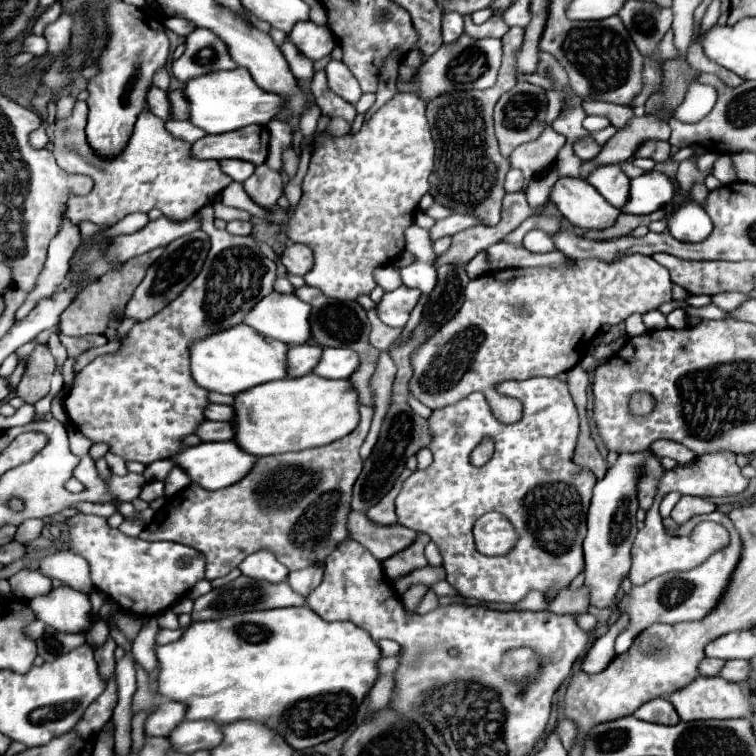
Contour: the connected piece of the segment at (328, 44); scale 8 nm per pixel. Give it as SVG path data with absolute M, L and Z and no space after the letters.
M310 20L296 22L288 38L310 60L320 60L328 56L336 46L336 38L326 26L318 26Z

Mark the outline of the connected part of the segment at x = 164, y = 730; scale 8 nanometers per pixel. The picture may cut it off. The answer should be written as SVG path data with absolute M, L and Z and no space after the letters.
M164 702L160 704L144 724L144 734L146 736L166 736L178 722L184 720L186 706L180 702Z

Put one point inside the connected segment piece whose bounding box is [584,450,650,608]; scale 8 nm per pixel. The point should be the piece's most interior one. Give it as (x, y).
(612, 516)

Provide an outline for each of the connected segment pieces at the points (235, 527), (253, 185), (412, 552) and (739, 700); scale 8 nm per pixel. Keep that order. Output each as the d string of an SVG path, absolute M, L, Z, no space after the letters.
M360 406L360 422L358 426L340 440L334 440L320 448L308 448L300 452L286 452L276 456L262 456L254 462L250 472L236 484L208 492L198 484L190 484L182 492L166 498L164 506L156 510L152 522L140 532L142 540L170 541L186 544L202 552L208 560L206 564L206 580L214 580L218 576L226 576L232 568L236 568L246 556L260 548L274 550L278 560L288 570L302 570L314 562L322 562L342 540L346 540L346 520L350 512L352 486L362 470L362 458L358 454L372 422L374 408Z
M268 164L256 166L256 172L244 182L244 190L260 206L274 206L282 196L282 176Z
M418 534L418 540L412 546L408 546L406 550L398 552L396 556L384 560L382 566L384 566L386 576L394 582L394 580L398 580L402 576L408 576L414 570L420 570L420 568L428 566L428 560L424 556L424 546L428 542L430 542L430 538L426 538L424 534Z
M698 676L688 686L676 690L674 694L670 694L668 700L676 708L676 712L678 712L678 716L680 716L682 722L710 720L710 718L726 720L726 718L748 718L748 716L752 716L750 700L748 700L748 694L742 690L742 686L734 684L734 682L724 682L718 676L714 676L714 678Z

